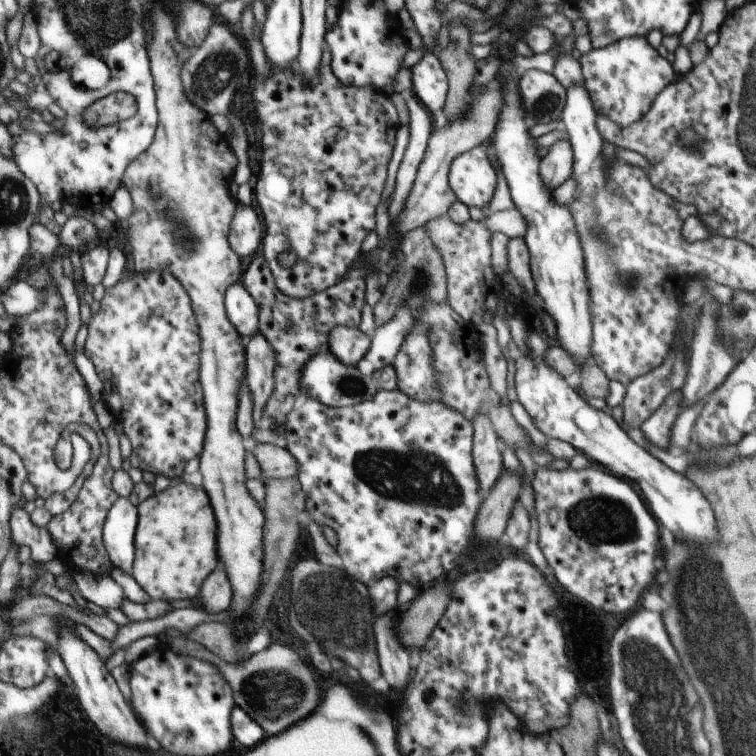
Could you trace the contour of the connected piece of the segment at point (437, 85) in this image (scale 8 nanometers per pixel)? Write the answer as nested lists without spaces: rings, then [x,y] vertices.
[[[423,52],[422,57],[409,69],[414,98],[429,112],[442,110],[448,80],[439,59],[430,52]]]

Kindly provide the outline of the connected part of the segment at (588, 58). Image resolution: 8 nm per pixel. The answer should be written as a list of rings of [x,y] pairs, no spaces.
[[[643,36],[627,37],[614,42],[613,45],[607,45],[598,49],[589,49],[585,54],[580,56],[578,61],[580,62],[586,93],[593,103],[596,114],[603,115],[606,119],[609,119],[612,123],[620,127],[633,125],[633,122],[637,122],[645,116],[659,92],[677,78],[670,58],[661,57],[647,43],[647,40]]]

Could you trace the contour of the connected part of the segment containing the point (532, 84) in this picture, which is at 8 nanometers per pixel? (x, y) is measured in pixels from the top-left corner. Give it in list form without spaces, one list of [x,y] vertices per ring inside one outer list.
[[[527,69],[517,78],[518,95],[527,126],[547,124],[561,117],[566,88],[551,73]]]

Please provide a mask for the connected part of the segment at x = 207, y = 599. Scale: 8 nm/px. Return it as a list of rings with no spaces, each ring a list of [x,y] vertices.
[[[217,570],[215,574],[211,574],[211,578],[207,578],[207,582],[203,584],[203,594],[199,594],[195,602],[207,612],[223,612],[227,610],[229,598],[231,590],[227,584],[227,572]]]

